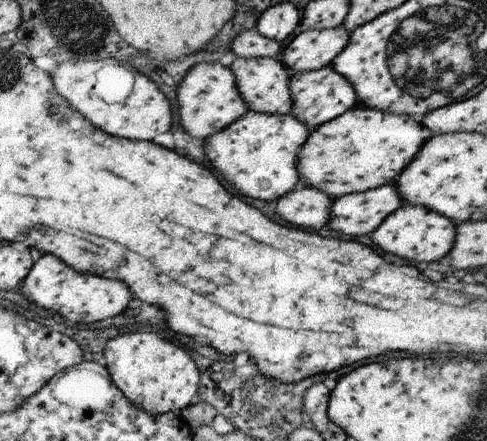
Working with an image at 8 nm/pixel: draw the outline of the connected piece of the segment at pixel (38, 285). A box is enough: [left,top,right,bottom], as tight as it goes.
[21,254,134,324]

